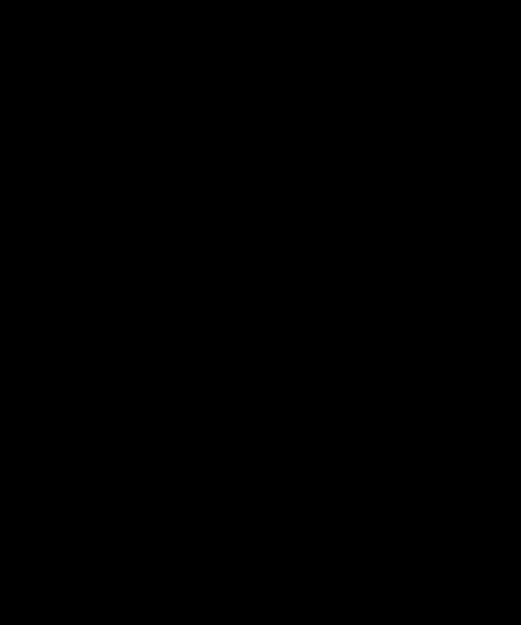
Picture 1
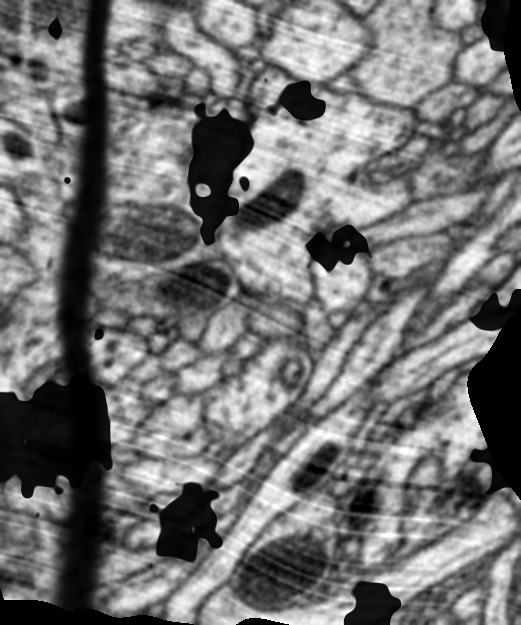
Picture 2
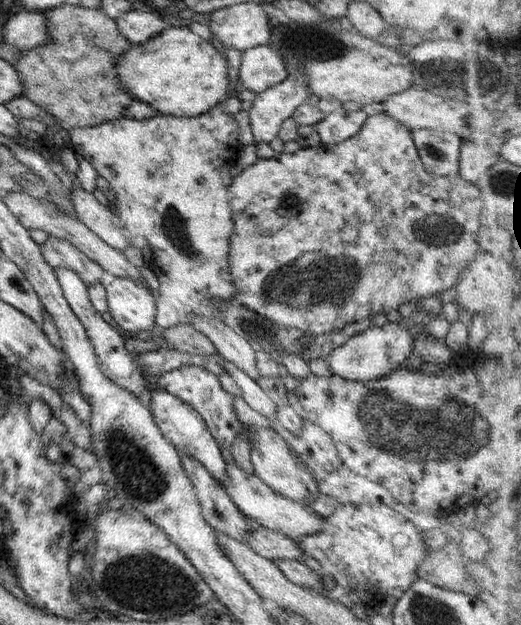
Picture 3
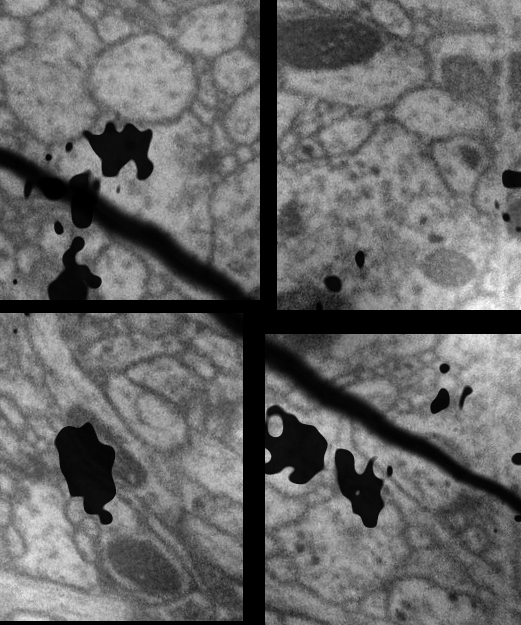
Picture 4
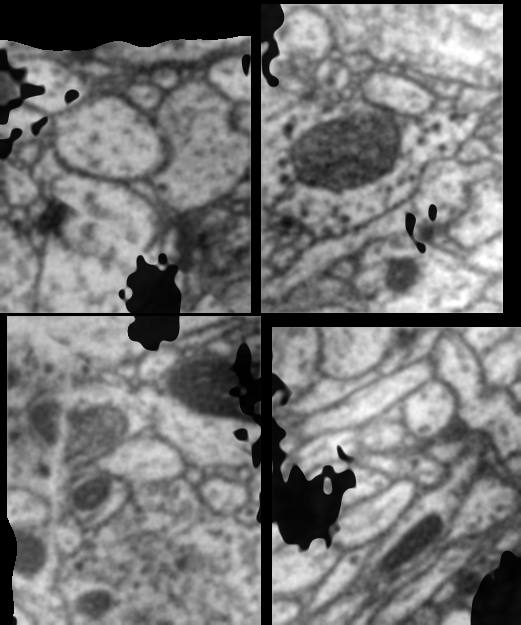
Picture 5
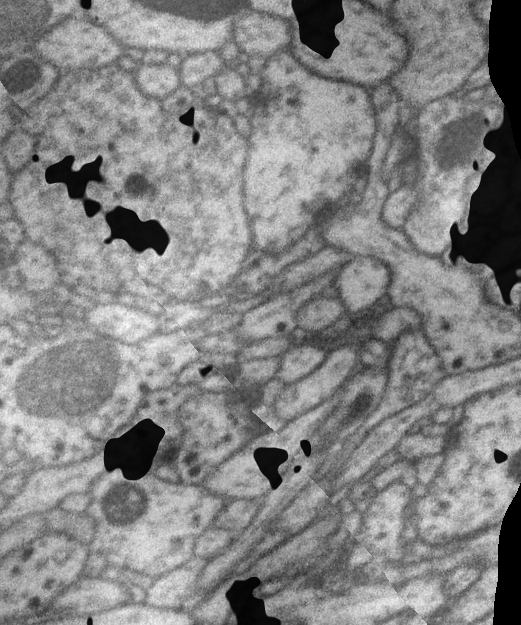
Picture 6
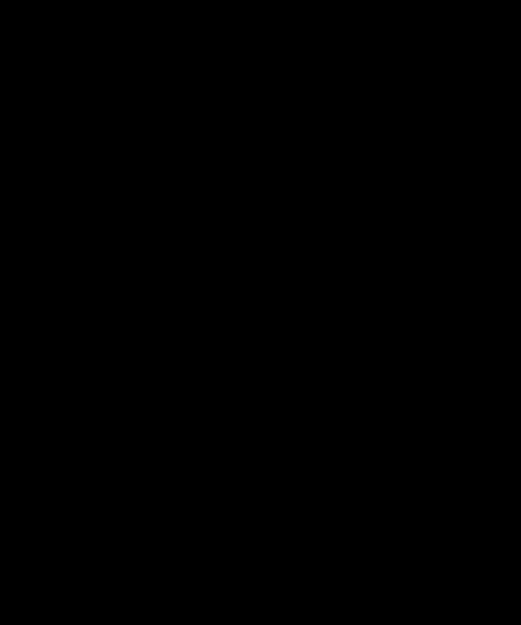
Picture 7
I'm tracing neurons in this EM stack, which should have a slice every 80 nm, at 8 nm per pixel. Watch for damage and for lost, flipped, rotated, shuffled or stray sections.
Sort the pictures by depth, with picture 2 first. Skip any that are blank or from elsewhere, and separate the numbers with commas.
2, 3, 4, 5, 6

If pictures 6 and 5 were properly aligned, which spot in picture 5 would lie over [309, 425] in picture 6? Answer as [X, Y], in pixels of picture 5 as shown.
[375, 549]

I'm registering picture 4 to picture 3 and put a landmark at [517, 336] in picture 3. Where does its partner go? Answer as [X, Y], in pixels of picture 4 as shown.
[502, 381]

